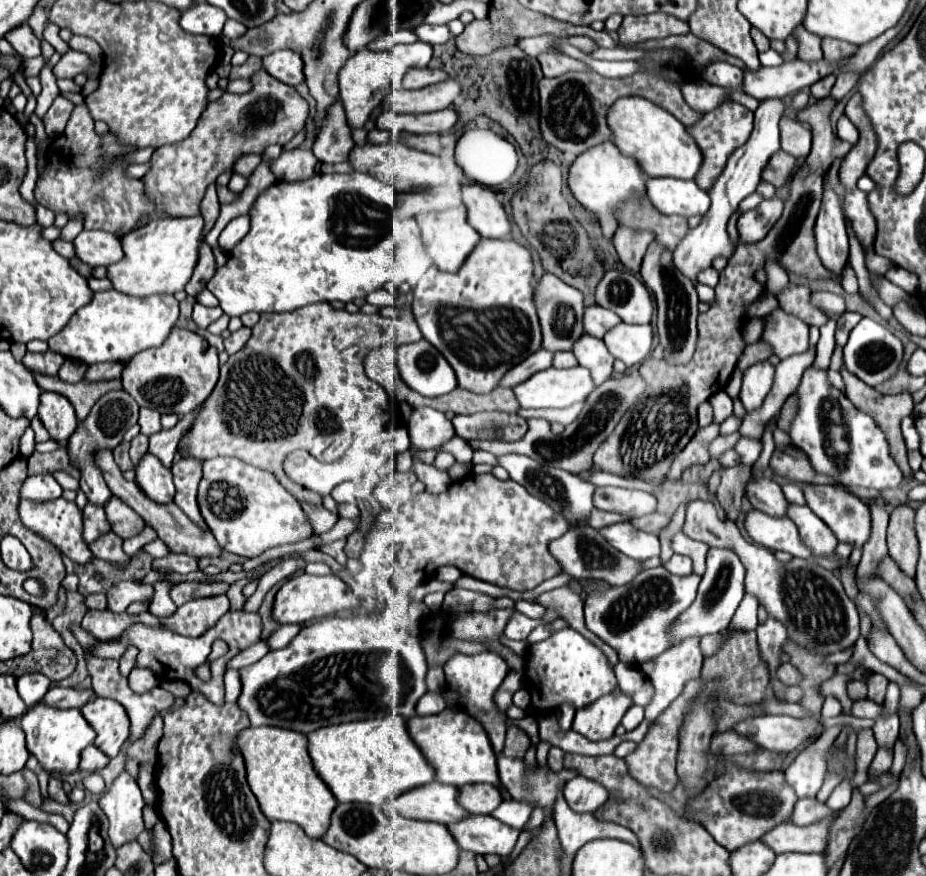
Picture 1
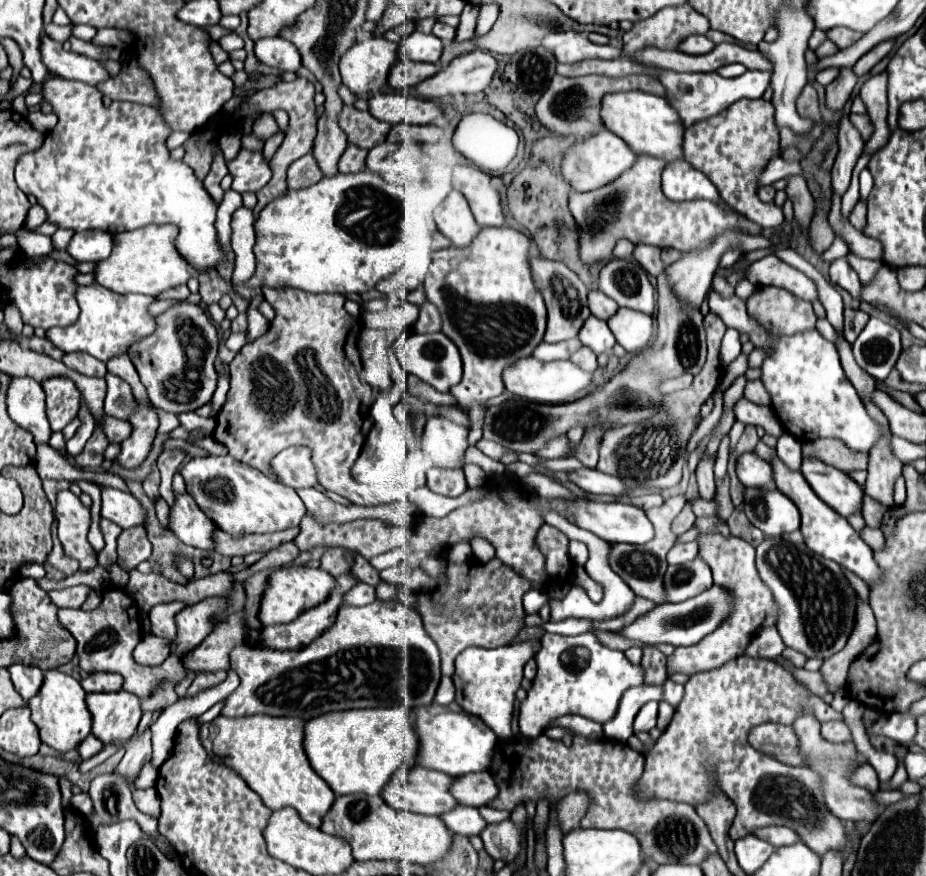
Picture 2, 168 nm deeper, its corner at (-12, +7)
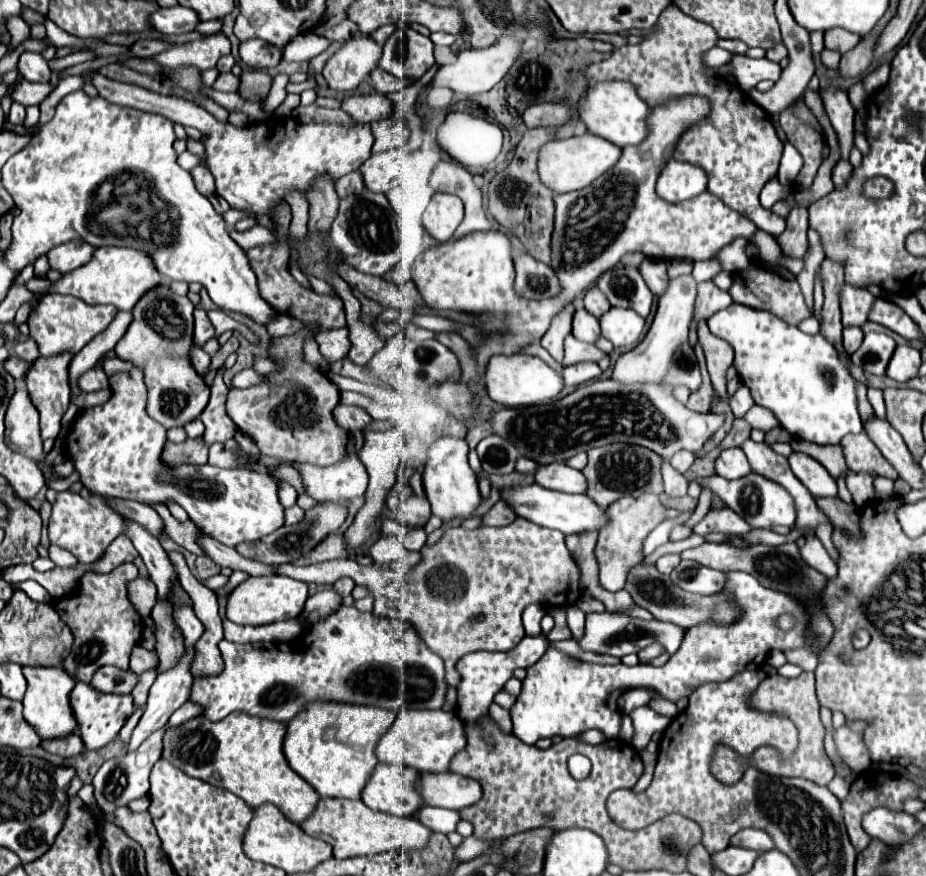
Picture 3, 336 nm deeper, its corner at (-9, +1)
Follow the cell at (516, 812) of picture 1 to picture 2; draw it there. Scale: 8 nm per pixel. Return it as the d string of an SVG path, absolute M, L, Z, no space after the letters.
M488 806L478 808L478 810L480 810L480 816L482 816L488 824L492 824L492 822L502 822L502 820L510 818L508 812L500 812L500 810L494 810L494 808L488 808Z

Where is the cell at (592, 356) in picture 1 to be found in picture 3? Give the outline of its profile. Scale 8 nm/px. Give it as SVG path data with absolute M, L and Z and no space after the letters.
M581 304L577 306L577 312L573 316L573 336L581 342L595 344L601 338L601 326L595 316L591 316Z

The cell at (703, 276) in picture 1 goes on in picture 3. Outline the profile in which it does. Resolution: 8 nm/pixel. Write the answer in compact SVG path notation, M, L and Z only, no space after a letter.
M703 282L697 288L697 308L695 308L695 318L693 318L693 328L697 326L697 322L701 318L709 318L709 314L715 314L717 310L729 306L733 300L729 296L729 292L719 290L713 282Z

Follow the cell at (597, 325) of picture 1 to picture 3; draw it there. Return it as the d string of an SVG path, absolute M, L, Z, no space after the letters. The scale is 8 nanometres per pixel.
M593 286L593 288L585 294L585 310L587 310L589 314L593 314L595 318L601 318L609 308L611 308L609 300L605 298L605 294L603 294L597 286Z

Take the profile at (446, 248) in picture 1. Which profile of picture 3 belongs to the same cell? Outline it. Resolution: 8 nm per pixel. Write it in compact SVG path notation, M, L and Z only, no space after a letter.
M435 194L423 214L423 226L437 242L451 240L461 222L463 202L455 194Z

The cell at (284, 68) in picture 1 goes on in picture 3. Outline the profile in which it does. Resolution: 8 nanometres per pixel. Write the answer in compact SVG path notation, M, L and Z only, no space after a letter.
M251 38L247 42L241 42L239 46L239 56L245 64L249 64L251 68L259 68L259 70L265 70L265 68L275 68L281 58L283 58L283 52L279 48L275 48L273 44L265 42L265 40L257 40L257 38Z

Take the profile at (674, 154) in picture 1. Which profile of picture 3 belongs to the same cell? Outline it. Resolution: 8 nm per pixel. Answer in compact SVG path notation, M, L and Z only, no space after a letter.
M597 82L591 88L593 90L589 90L585 96L583 112L579 114L579 118L585 122L589 132L617 144L619 148L643 142L645 136L649 134L647 126L649 106L637 96L633 86L629 82Z

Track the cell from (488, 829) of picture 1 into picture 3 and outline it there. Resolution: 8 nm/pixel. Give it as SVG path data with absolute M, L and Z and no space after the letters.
M425 806L415 814L417 820L427 824L433 832L441 834L451 834L457 830L457 824L461 822L461 816L455 810L449 808L435 808L435 806Z

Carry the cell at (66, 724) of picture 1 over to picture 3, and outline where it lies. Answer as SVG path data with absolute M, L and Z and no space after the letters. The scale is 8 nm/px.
M25 666L23 674L27 678L27 692L23 698L23 716L35 728L41 740L65 738L73 734L79 726L69 702L69 692L75 686L75 680L63 668L31 668Z

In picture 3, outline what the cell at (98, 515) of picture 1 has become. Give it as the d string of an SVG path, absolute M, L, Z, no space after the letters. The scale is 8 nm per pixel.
M133 564L111 570L109 574L85 572L81 576L81 590L75 596L65 596L53 606L61 606L63 622L73 632L73 648L63 662L67 674L81 682L91 682L93 674L101 666L121 666L129 668L133 647L140 643L143 634L143 620L135 606L127 598L125 582L137 578L137 568Z

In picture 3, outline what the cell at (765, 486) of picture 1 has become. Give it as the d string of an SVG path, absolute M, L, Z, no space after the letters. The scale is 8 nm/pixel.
M741 448L723 450L721 456L717 458L715 468L717 468L717 474L721 474L727 480L737 480L737 478L743 478L745 474L751 472L751 466L749 466L745 452Z

